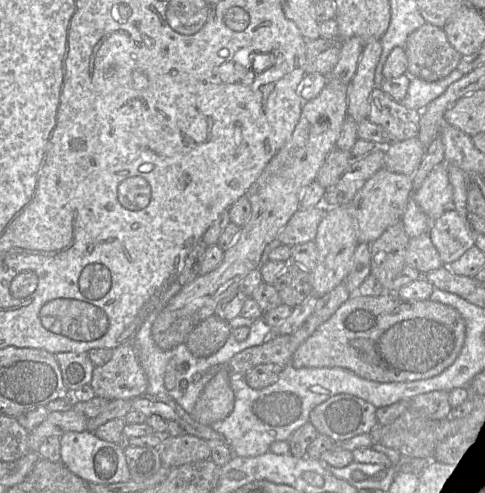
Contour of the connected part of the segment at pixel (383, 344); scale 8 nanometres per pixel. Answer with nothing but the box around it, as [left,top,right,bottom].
[290,293,466,382]

